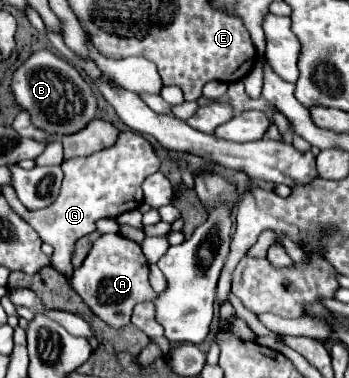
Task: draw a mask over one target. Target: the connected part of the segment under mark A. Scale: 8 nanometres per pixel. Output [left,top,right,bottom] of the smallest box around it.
[70,234,158,328]

